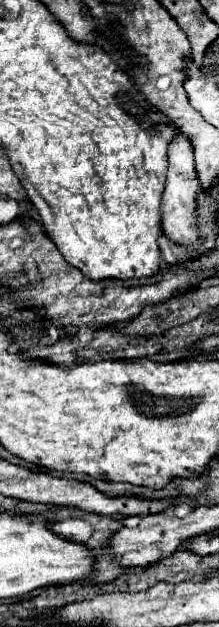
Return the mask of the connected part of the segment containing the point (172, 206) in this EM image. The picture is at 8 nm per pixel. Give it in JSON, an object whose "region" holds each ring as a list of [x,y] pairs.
{"region":[[[174,122],[170,128],[174,130],[174,140],[168,146],[168,174],[166,174],[166,188],[160,204],[162,230],[170,240],[178,244],[196,244],[202,238],[196,232],[196,194],[200,192],[200,180],[196,178],[192,144],[188,142],[188,138],[182,136],[180,128]]]}

